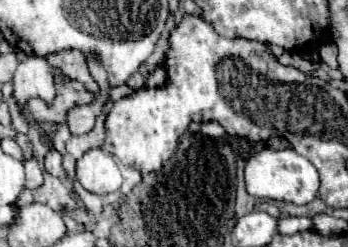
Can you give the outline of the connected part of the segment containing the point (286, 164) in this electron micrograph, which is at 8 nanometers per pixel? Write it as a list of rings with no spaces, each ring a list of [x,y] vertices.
[[[263,149],[257,155],[251,155],[245,163],[245,183],[247,193],[257,199],[271,199],[271,201],[289,201],[295,205],[311,203],[319,195],[319,173],[313,163],[301,157],[295,149]]]

